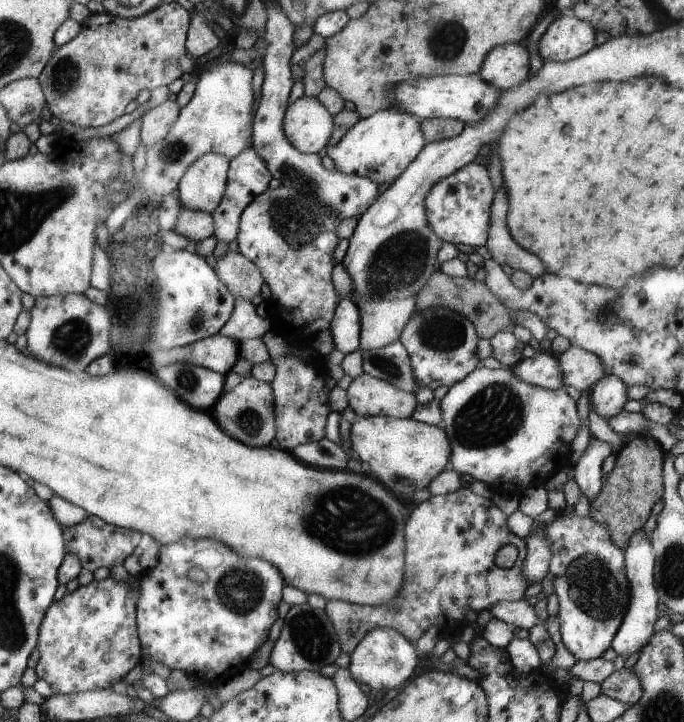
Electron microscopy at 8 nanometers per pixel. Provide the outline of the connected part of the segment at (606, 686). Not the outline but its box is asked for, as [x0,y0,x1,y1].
[601,665,643,706]

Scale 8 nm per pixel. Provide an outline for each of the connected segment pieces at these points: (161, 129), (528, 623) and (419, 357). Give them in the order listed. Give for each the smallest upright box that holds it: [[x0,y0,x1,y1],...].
[[140,100,180,151],[488,599,541,630],[399,308,478,390]]

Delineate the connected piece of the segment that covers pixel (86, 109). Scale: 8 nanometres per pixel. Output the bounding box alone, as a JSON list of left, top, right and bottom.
[37,1,233,128]

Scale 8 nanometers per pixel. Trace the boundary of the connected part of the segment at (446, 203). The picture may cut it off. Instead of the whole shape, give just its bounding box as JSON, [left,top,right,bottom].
[426,162,494,246]

